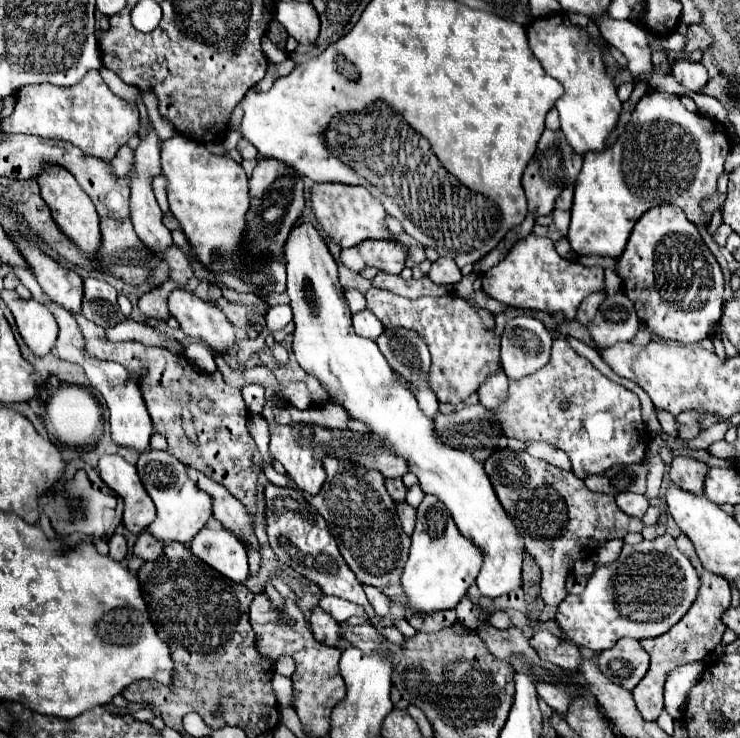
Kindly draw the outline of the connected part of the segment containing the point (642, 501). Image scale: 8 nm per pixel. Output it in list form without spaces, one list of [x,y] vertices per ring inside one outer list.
[[[619,493],[617,495],[617,505],[623,513],[631,515],[631,517],[643,517],[647,507],[649,507],[649,501],[645,495],[633,495],[633,493]]]

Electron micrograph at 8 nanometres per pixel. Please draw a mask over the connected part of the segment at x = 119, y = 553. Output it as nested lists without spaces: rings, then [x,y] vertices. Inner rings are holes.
[[[115,533],[109,537],[109,555],[115,559],[115,561],[123,561],[127,557],[127,543],[125,543],[125,537]]]

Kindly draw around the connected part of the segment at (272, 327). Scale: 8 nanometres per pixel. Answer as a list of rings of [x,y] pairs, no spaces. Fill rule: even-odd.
[[[277,305],[277,307],[269,309],[269,313],[267,313],[267,329],[271,333],[275,333],[279,329],[285,329],[285,307],[283,305]]]

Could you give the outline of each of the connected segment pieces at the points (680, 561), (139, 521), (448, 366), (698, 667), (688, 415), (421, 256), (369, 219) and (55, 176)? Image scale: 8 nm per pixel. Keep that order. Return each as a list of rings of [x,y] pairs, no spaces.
[[[665,533],[661,537],[655,537],[653,541],[641,541],[639,545],[623,545],[621,557],[609,565],[597,567],[595,573],[589,577],[583,593],[567,595],[561,601],[555,619],[563,629],[565,637],[577,643],[579,647],[605,651],[605,649],[611,649],[615,641],[623,637],[647,639],[647,637],[659,637],[667,633],[689,611],[689,605],[693,605],[693,601],[697,599],[699,587],[701,587],[701,581],[695,567],[677,549],[675,539]]]
[[[103,455],[99,459],[99,475],[109,489],[123,497],[125,529],[133,535],[145,531],[151,525],[153,517],[157,517],[157,511],[153,509],[153,501],[139,481],[135,465],[127,463],[119,455]]]
[[[371,287],[367,291],[367,309],[383,323],[387,329],[409,329],[415,331],[429,347],[431,369],[429,369],[429,389],[437,395],[441,403],[459,405],[469,395],[477,393],[479,385],[493,373],[501,369],[499,365],[499,339],[493,329],[487,329],[477,313],[477,309],[457,295],[443,297],[421,297],[405,299],[385,289]]]
[[[703,661],[681,665],[667,675],[665,683],[665,711],[673,719],[681,719],[689,689],[699,681],[703,673]]]
[[[685,411],[685,413],[677,415],[675,421],[677,421],[677,431],[679,431],[681,439],[695,439],[701,433],[699,413],[695,413],[695,411]]]
[[[410,246],[408,247],[408,256],[405,262],[405,266],[413,268],[419,265],[421,261],[426,259],[425,250],[421,246]]]
[[[315,183],[311,189],[311,201],[313,201],[313,213],[321,223],[325,235],[329,235],[335,243],[341,243],[341,247],[355,247],[365,239],[394,241],[383,223],[387,213],[381,201],[377,201],[365,187],[351,187],[341,183]]]
[[[45,165],[45,169],[37,175],[37,183],[39,183],[39,189],[41,189],[41,197],[49,205],[51,215],[57,221],[57,225],[61,227],[61,231],[71,241],[75,241],[85,253],[95,255],[97,247],[101,243],[99,215],[95,211],[95,205],[93,205],[91,197],[79,187],[75,177],[67,169],[61,169],[59,165]]]

